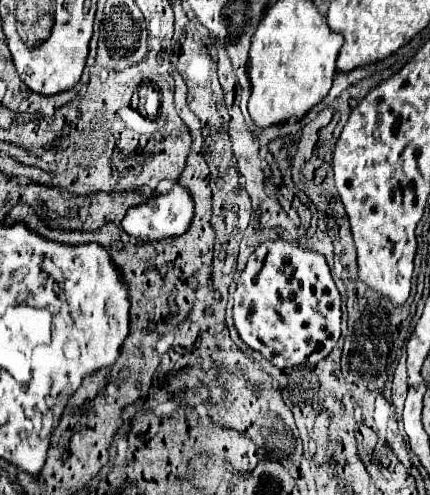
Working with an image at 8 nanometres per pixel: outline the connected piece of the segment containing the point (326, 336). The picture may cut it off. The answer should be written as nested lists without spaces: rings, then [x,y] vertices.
[[[268,241],[256,247],[236,283],[234,325],[248,347],[260,351],[264,359],[280,369],[300,363],[320,363],[334,349],[340,337],[340,293],[330,277],[326,257],[286,241]]]

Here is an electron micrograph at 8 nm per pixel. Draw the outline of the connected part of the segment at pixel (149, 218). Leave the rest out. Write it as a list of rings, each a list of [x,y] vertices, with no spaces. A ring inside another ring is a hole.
[[[174,185],[174,189],[170,193],[156,194],[150,197],[146,203],[140,203],[136,207],[130,207],[126,211],[122,227],[130,237],[138,237],[140,241],[156,241],[156,239],[166,239],[172,235],[182,235],[190,221],[192,221],[192,199],[190,193],[184,191],[184,187]],[[152,201],[152,203],[148,203]]]

